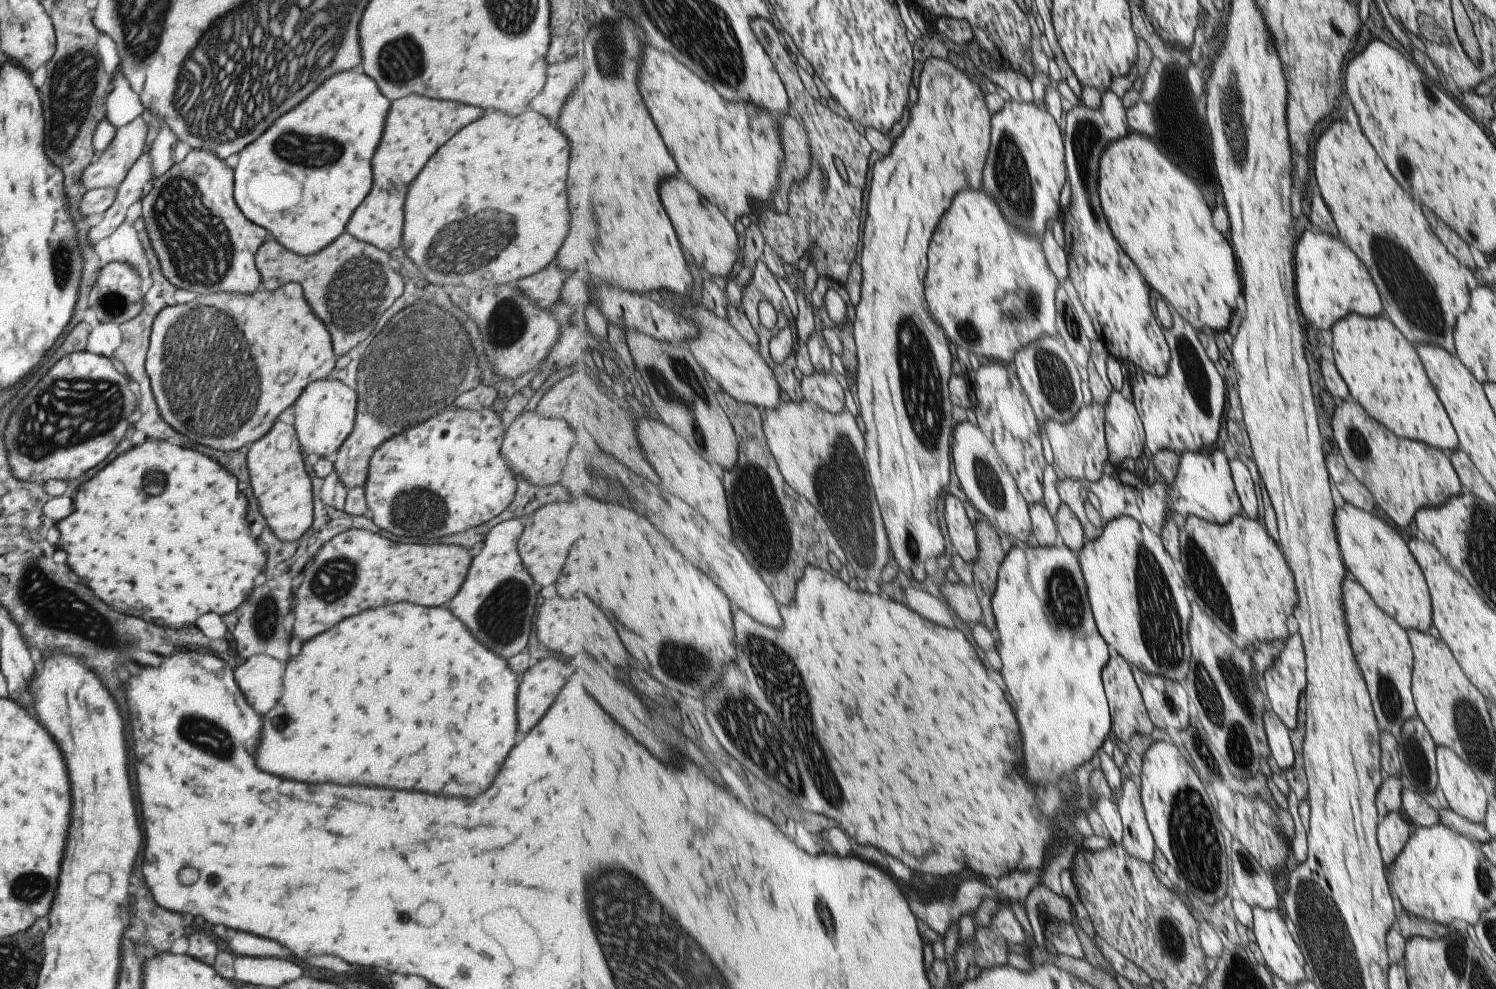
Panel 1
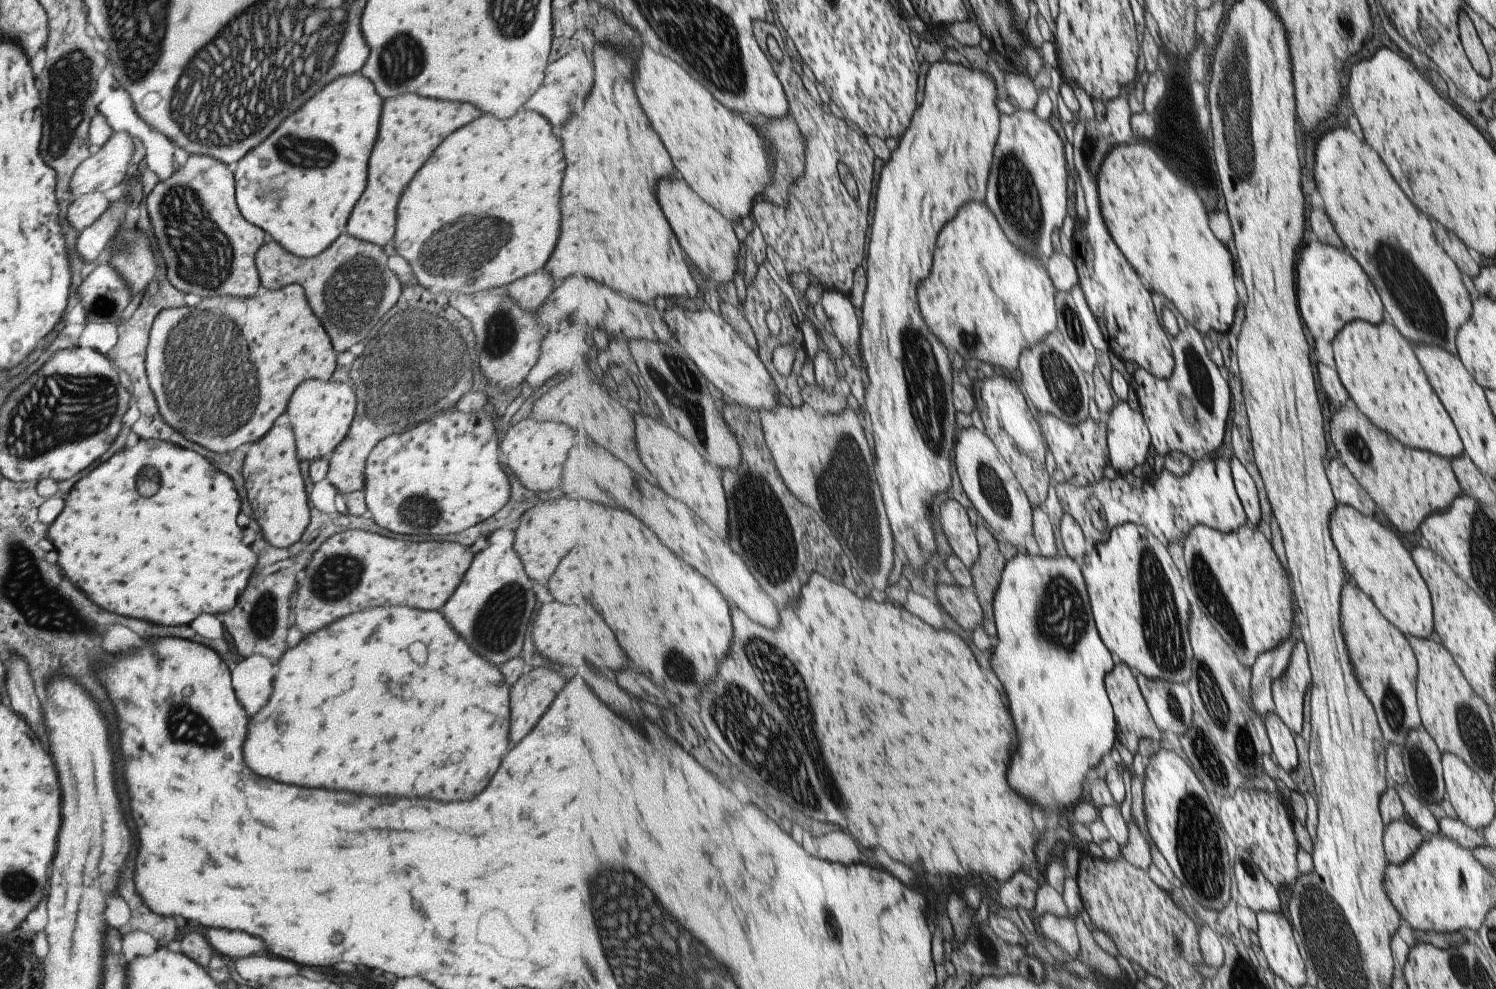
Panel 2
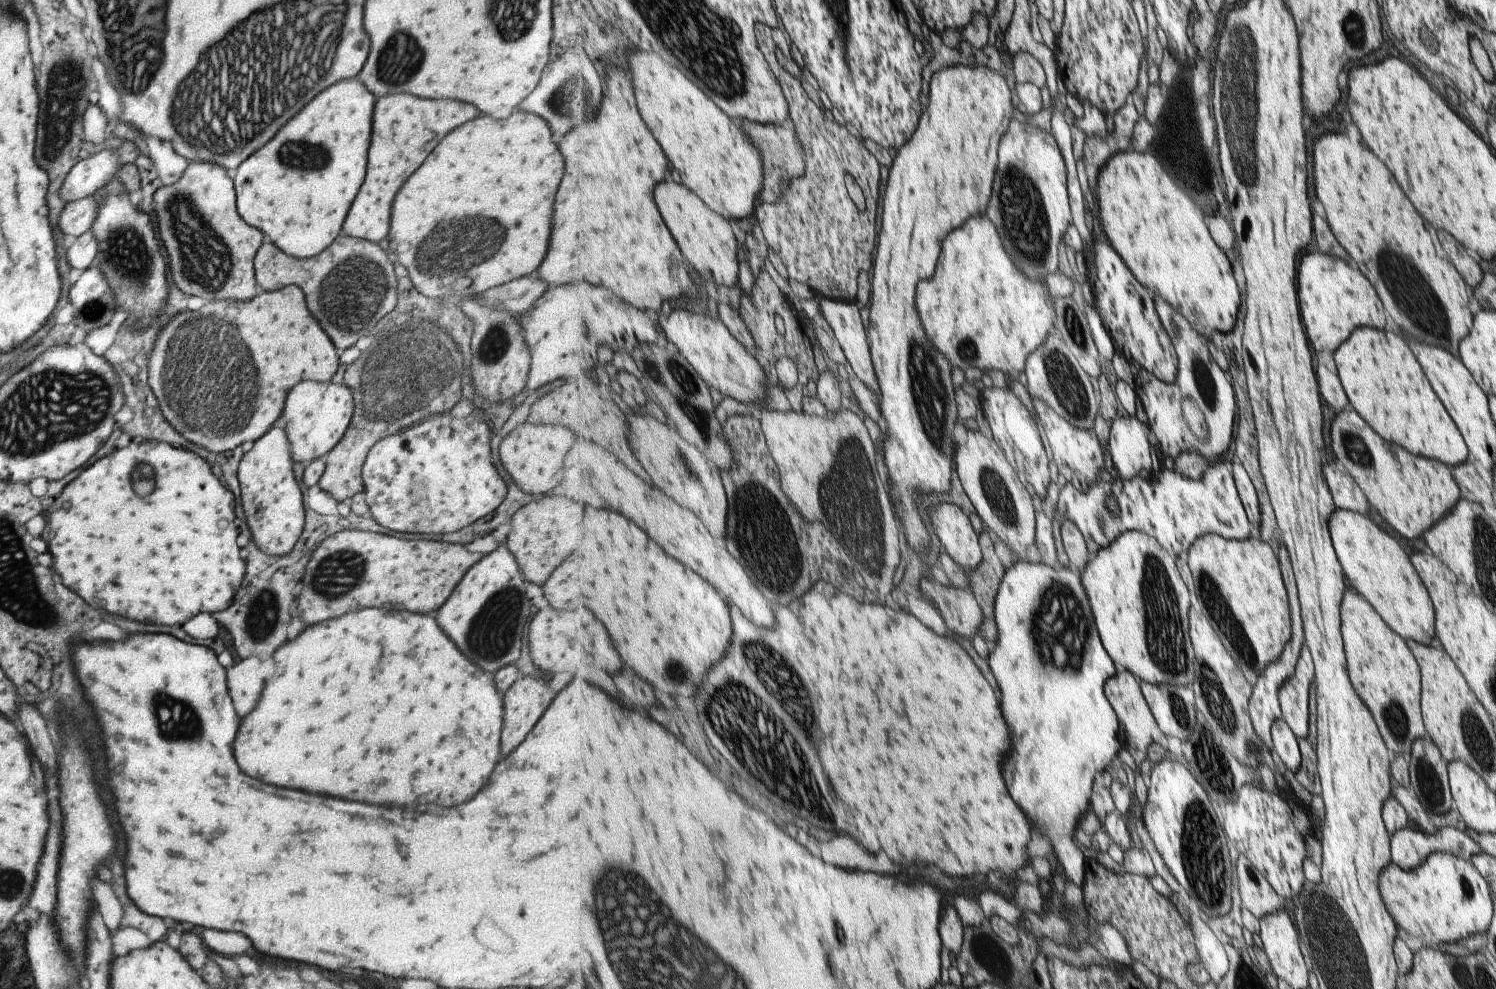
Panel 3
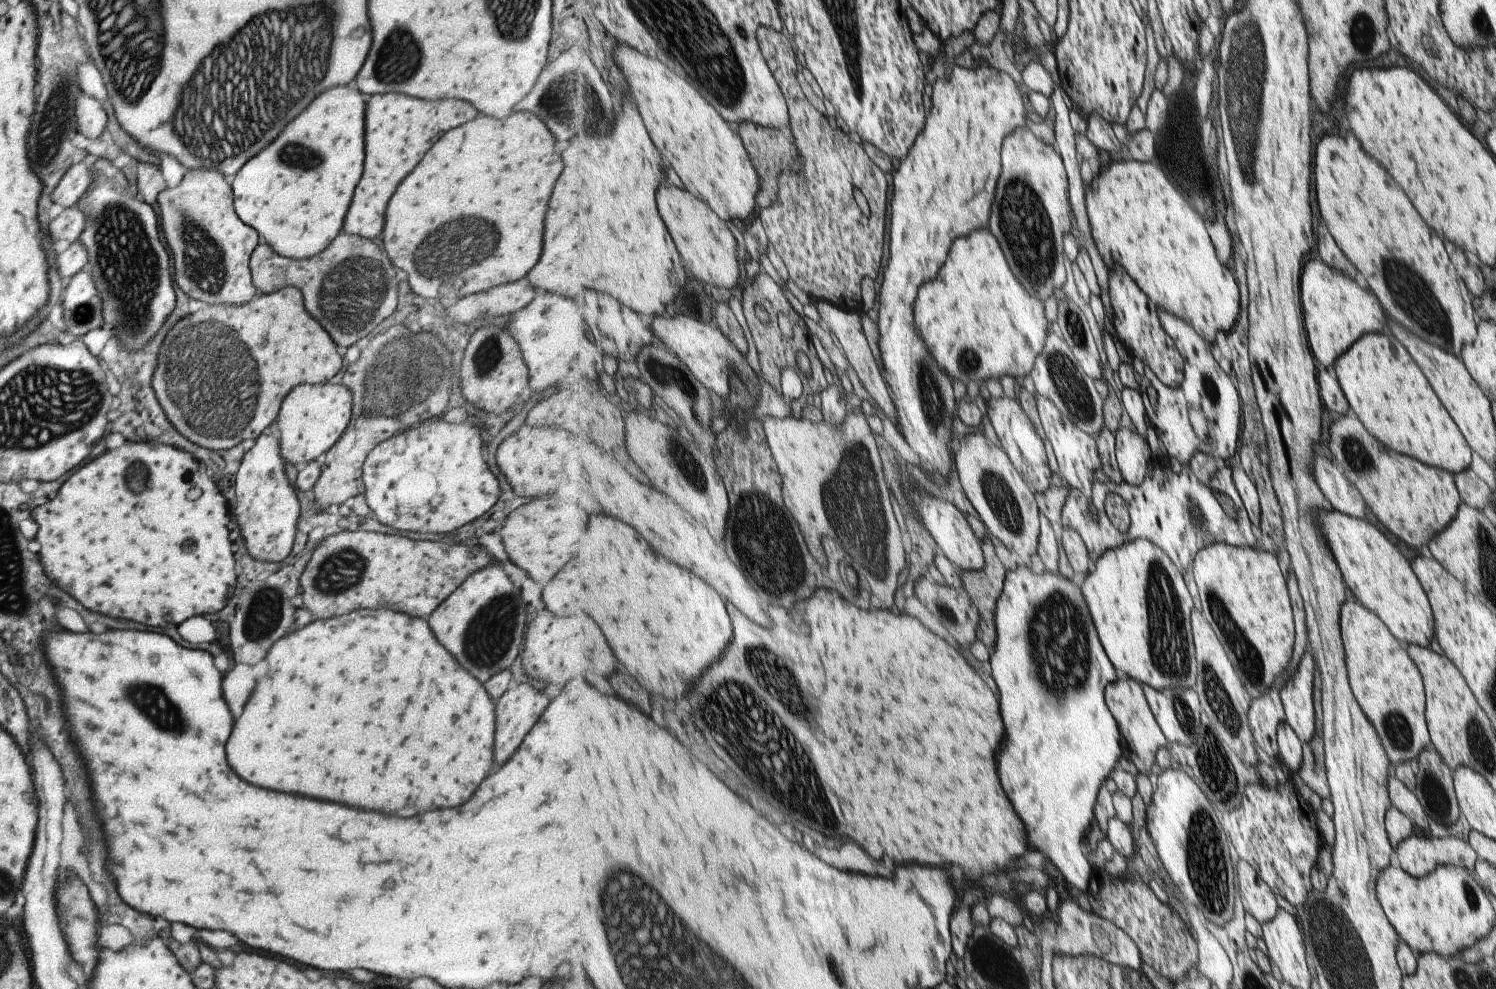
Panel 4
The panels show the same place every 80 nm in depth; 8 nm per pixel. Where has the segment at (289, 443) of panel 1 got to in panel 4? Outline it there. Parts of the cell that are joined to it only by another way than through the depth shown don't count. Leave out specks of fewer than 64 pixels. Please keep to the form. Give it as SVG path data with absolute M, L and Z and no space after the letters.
M261 433L255 440L254 445L244 452L240 460L236 475L234 476L234 520L242 536L242 541L247 554L262 563L281 562L291 552L293 539L296 533L297 518L299 516L299 502L289 486L283 473L283 465L279 452L277 439Z

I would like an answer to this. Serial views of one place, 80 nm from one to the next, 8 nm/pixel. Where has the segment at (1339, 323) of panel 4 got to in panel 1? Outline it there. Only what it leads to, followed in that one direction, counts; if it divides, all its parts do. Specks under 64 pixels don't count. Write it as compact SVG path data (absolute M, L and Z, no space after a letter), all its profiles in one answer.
M1305 230L1296 247L1294 256L1295 292L1298 304L1309 326L1317 332L1329 331L1333 324L1350 313L1362 317L1381 314L1381 303L1377 286L1371 280L1365 265L1347 248L1339 238L1320 231Z

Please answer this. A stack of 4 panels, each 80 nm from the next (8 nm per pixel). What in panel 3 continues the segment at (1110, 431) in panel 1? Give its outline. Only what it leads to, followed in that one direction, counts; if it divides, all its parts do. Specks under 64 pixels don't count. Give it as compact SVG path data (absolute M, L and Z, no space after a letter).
M1129 414L1114 420L1111 427L1110 451L1121 479L1134 479L1141 474L1143 468L1150 469L1148 462L1151 460L1151 450L1154 446L1149 440L1151 431L1149 425L1145 426L1143 422L1139 422L1136 417L1131 417Z

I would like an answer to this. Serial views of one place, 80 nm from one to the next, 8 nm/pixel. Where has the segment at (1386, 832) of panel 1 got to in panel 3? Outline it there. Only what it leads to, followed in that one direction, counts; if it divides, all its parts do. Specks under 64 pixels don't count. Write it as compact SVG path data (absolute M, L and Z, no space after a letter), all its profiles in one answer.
M1443 827L1434 833L1404 829L1389 834L1391 862L1401 870L1417 868L1430 854L1447 853L1463 860L1480 852L1479 847L1453 827Z

